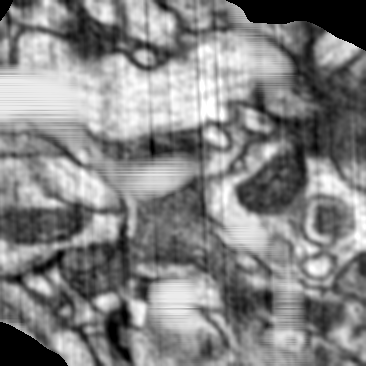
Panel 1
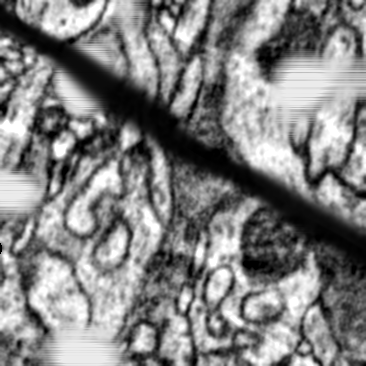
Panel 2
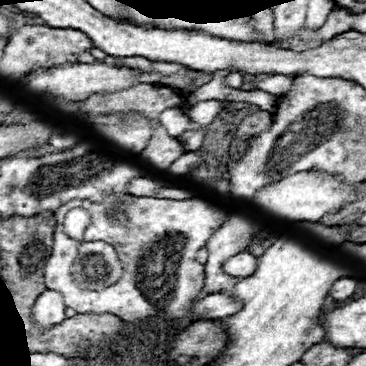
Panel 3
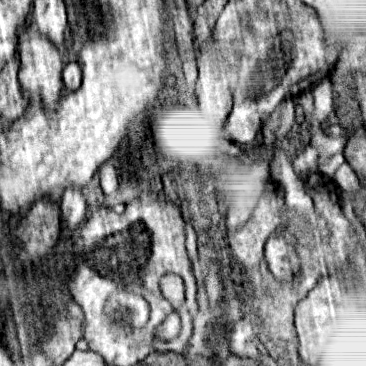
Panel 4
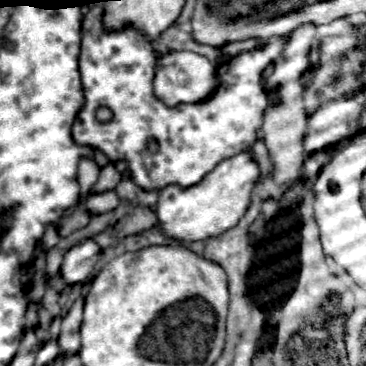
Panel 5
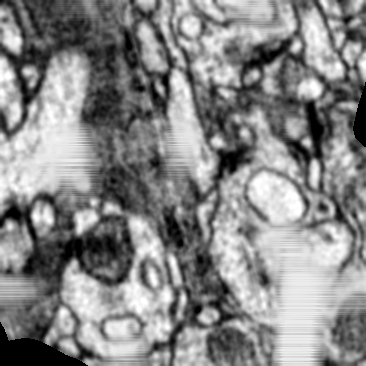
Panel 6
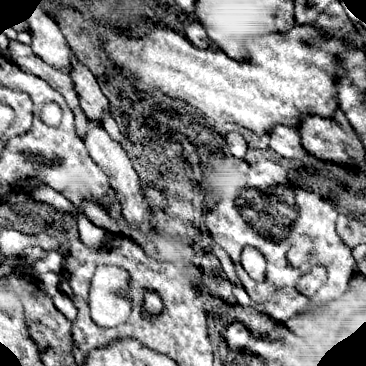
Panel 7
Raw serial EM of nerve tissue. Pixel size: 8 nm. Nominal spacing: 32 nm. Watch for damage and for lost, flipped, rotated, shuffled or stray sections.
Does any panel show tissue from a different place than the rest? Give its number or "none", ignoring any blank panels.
5

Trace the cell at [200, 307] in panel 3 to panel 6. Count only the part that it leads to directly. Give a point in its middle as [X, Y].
[41, 217]

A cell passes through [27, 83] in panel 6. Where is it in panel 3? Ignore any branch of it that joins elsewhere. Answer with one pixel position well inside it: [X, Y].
[341, 289]

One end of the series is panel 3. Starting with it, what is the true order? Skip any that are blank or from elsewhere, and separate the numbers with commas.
3, 1, 4, 2, 7, 6

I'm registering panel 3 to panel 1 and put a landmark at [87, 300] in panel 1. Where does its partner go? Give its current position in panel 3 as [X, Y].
[223, 99]

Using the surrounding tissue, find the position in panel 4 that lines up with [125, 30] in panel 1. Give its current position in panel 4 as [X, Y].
[60, 44]

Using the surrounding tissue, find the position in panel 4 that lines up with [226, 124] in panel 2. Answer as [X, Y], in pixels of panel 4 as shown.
[150, 83]

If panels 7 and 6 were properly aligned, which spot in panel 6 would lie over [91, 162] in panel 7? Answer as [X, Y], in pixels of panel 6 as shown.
[195, 89]

